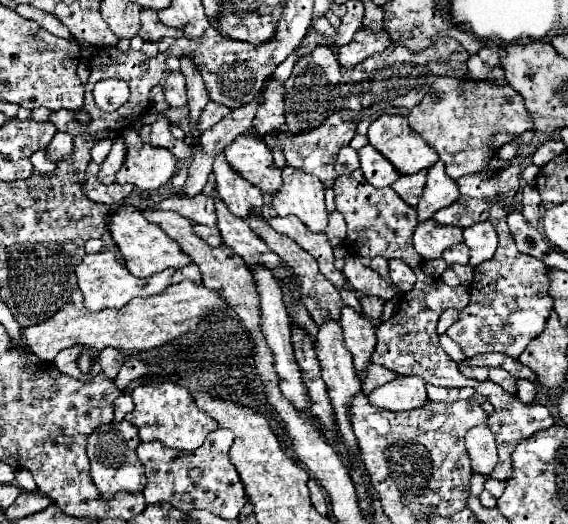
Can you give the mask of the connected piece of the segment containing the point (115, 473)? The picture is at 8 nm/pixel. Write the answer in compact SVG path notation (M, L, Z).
M128 420L104 424L88 436L88 458L92 464L90 474L96 488L102 492L106 500L112 500L114 494L120 490L126 490L132 494L144 490L146 476L144 476L144 466L136 456L138 444L140 444L140 436L136 432L136 426L128 424Z

